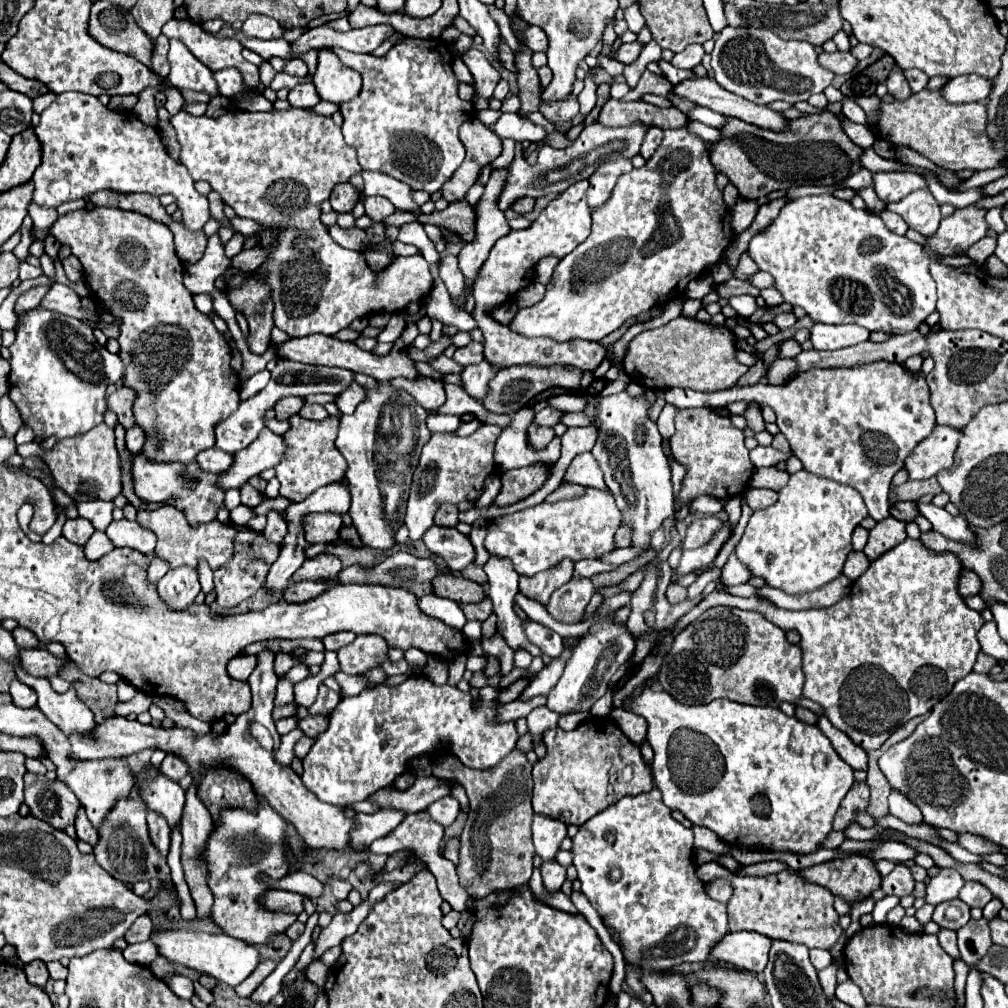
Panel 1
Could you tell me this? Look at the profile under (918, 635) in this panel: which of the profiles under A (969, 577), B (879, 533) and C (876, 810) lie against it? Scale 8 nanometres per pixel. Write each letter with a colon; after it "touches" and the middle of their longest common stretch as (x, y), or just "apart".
A: touches (958, 584)
B: touches (889, 549)
C: touches (876, 749)

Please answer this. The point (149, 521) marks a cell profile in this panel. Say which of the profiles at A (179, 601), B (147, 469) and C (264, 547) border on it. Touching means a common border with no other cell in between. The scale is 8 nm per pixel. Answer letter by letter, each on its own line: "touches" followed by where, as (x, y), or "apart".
A: touches (183, 566)
B: touches (186, 515)
C: touches (233, 556)

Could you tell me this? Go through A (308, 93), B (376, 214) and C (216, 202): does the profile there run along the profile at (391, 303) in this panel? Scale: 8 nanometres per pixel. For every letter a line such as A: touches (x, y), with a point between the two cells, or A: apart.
A: touches (302, 107)
B: apart
C: touches (220, 196)

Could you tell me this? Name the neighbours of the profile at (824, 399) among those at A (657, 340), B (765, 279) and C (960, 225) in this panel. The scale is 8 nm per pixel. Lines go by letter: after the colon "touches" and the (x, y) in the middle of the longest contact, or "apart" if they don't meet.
A: touches (700, 391)
B: apart
C: apart

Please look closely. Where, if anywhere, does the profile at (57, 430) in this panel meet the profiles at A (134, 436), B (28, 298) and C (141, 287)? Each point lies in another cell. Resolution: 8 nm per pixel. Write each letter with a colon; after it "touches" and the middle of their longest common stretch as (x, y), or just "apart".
A: apart
B: touches (28, 311)
C: touches (123, 367)

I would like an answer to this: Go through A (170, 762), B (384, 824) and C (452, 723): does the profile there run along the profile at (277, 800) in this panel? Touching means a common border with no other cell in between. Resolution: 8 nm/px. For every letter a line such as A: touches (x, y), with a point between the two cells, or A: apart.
A: touches (181, 759)
B: touches (350, 831)
C: touches (316, 795)

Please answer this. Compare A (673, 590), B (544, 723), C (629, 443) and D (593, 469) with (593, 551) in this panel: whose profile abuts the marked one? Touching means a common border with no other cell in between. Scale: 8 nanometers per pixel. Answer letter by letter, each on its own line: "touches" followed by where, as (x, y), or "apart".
A: apart
B: apart
C: touches (616, 506)
D: touches (597, 488)

